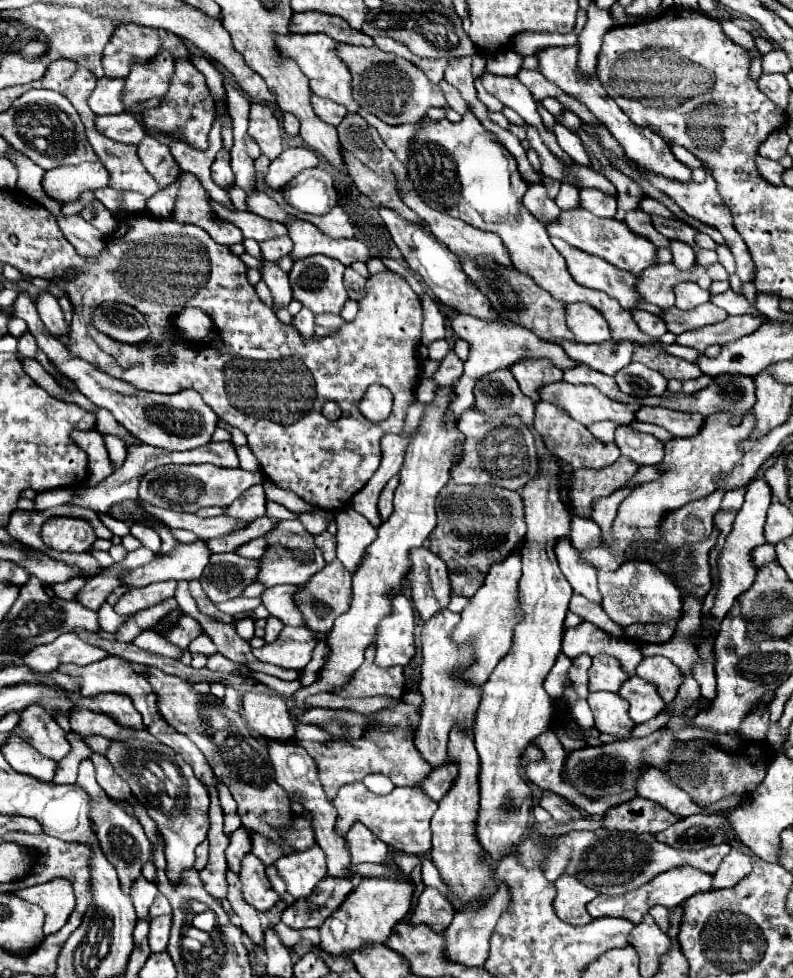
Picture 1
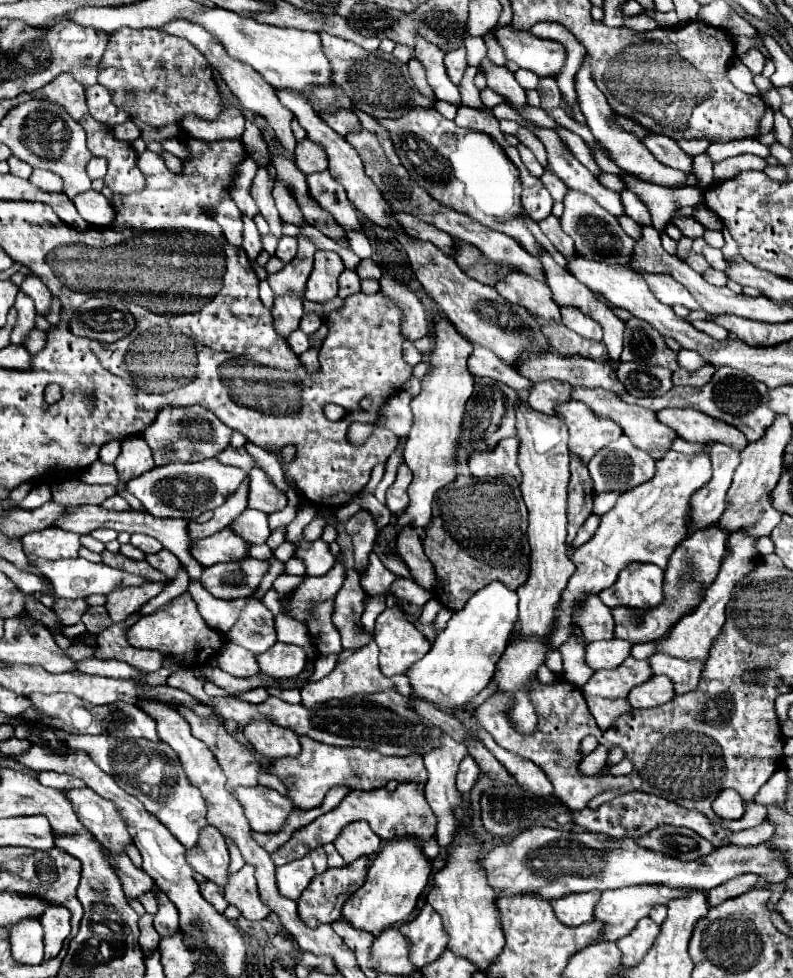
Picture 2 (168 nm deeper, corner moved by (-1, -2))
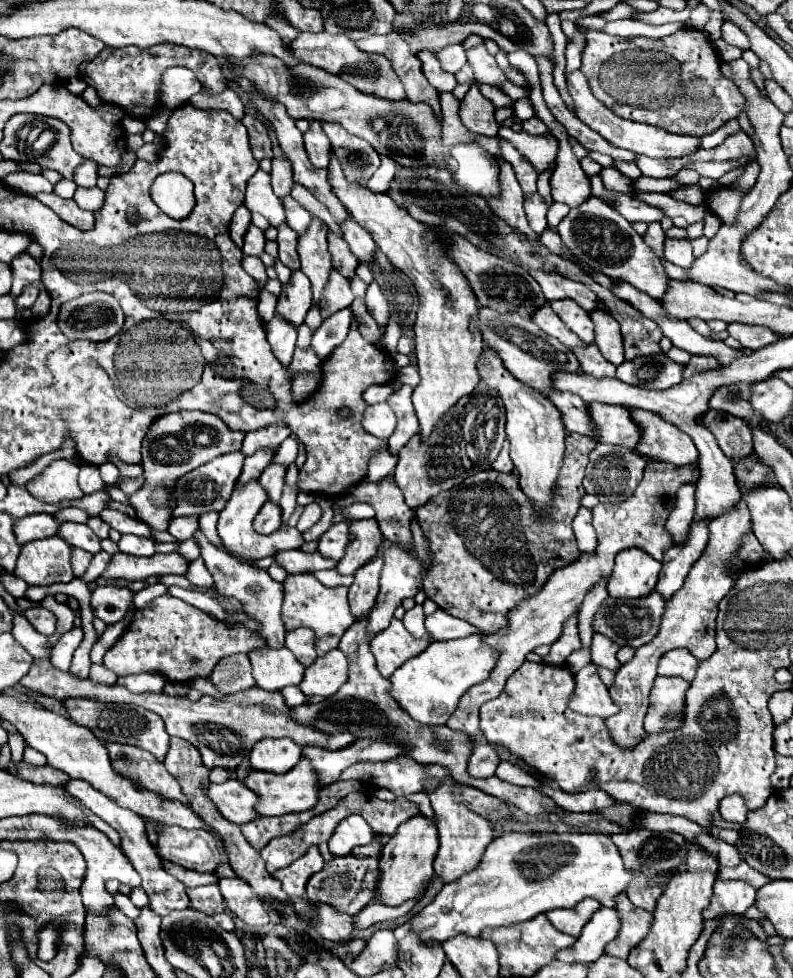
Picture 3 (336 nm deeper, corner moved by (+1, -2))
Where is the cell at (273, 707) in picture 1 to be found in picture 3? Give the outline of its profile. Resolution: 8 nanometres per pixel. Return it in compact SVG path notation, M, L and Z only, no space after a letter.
M264 738L250 752L250 768L286 774L302 758L302 748L290 738Z

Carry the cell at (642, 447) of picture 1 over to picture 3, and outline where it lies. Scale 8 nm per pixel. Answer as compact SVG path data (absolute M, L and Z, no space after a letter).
M598 444L590 452L590 462L588 462L586 476L584 476L584 490L586 490L586 494L598 496L600 502L604 502L604 504L618 504L622 500L628 500L634 494L638 482L642 480L644 468L646 468L646 462L632 450L628 450L624 446Z

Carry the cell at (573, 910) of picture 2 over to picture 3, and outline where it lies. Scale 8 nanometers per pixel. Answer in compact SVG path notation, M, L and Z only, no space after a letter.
M586 898L586 902L580 902L580 906L574 908L556 908L548 910L546 918L552 922L554 928L558 928L564 934L570 934L574 938L580 936L584 924L592 918L592 914L598 910L598 902L592 898Z

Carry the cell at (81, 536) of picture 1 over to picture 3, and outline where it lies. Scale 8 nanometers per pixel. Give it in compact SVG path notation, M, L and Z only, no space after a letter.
M58 536L24 544L14 574L28 586L70 582L74 578L70 568L70 544Z

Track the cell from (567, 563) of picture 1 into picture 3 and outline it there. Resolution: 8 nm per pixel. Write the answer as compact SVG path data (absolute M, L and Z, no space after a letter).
M594 634L590 650L592 650L592 662L598 664L600 668L608 668L616 674L618 668L622 666L616 658L616 652L620 650L620 646L616 646L610 638L604 638L602 634Z

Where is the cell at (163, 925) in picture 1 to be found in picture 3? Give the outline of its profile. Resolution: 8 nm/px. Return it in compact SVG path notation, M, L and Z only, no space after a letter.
M70 780L66 784L66 790L78 798L84 806L88 806L94 814L98 814L104 822L108 822L122 838L122 850L124 854L128 856L128 860L132 862L132 866L136 868L136 872L142 876L142 888L144 892L148 894L150 898L150 906L156 914L164 916L172 910L184 910L190 906L188 902L188 896L186 896L186 888L180 880L176 880L174 876L170 876L164 868L162 868L162 860L158 856L158 852L154 850L154 846L148 842L148 834L146 834L146 826L144 826L144 820L138 816L138 814L132 814L132 810L126 810L126 808L120 808L116 802L112 802L108 796L100 794L98 790L94 790L88 782L84 780Z

